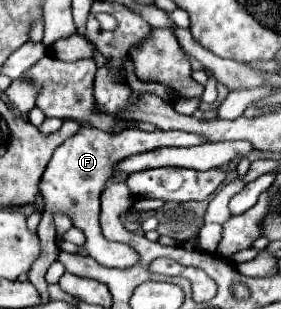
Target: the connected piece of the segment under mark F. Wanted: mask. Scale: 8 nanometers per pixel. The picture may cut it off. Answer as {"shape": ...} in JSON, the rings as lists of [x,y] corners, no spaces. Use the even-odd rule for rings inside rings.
{"shape":[[[83,126],[75,136],[67,138],[53,154],[51,162],[47,164],[45,178],[41,180],[41,196],[45,200],[47,212],[65,212],[73,218],[73,224],[85,232],[87,236],[87,252],[91,258],[95,258],[99,264],[109,268],[129,268],[137,264],[139,256],[133,248],[127,244],[117,244],[105,240],[99,228],[99,196],[103,192],[103,184],[111,178],[111,168],[117,164],[117,160],[141,154],[145,150],[155,150],[161,146],[197,146],[205,144],[205,136],[197,136],[193,132],[145,132],[145,130],[123,130],[119,134],[109,134],[103,130],[97,130],[93,126]]]}

